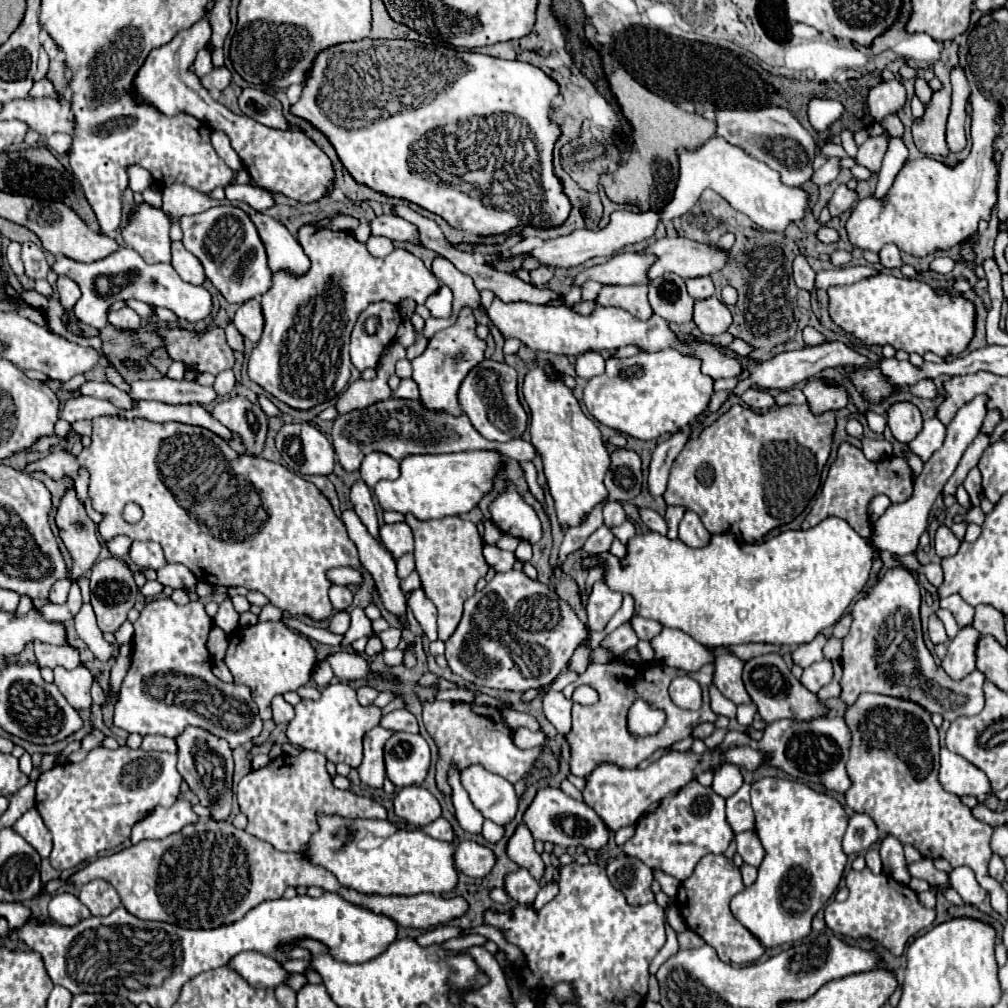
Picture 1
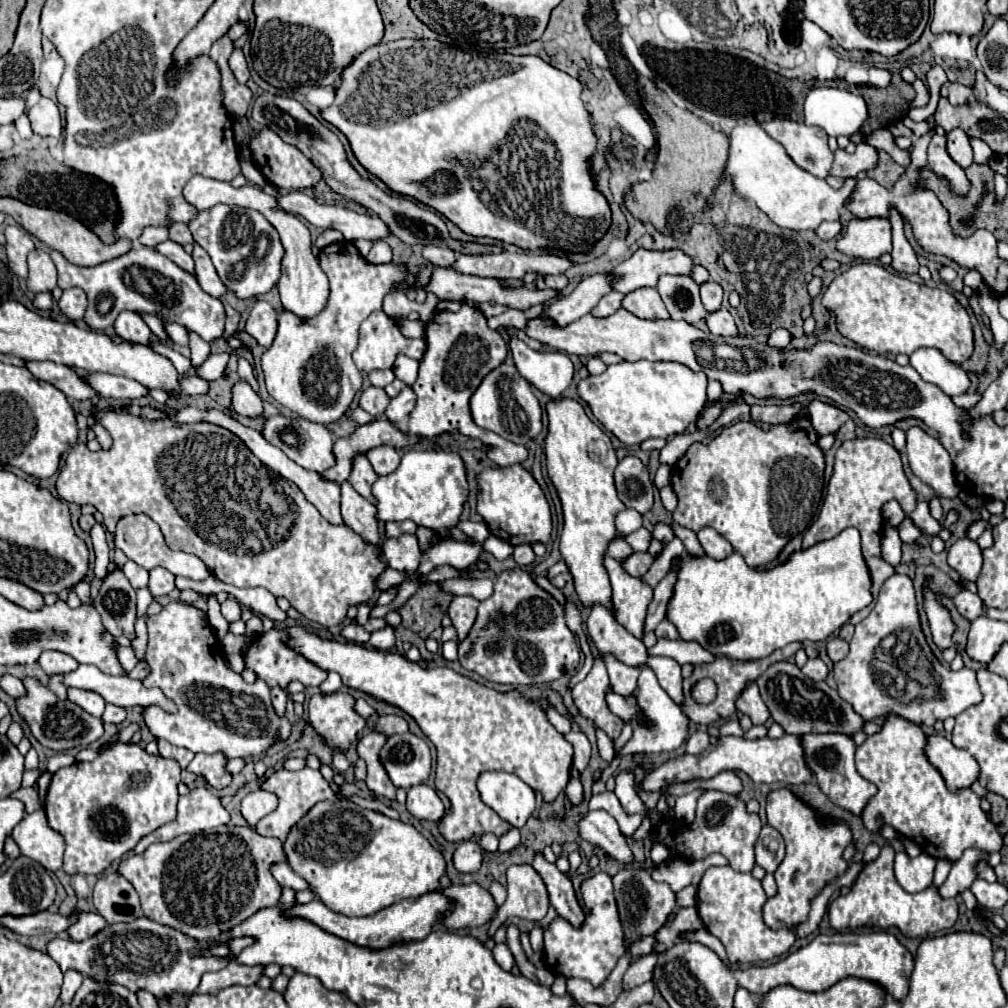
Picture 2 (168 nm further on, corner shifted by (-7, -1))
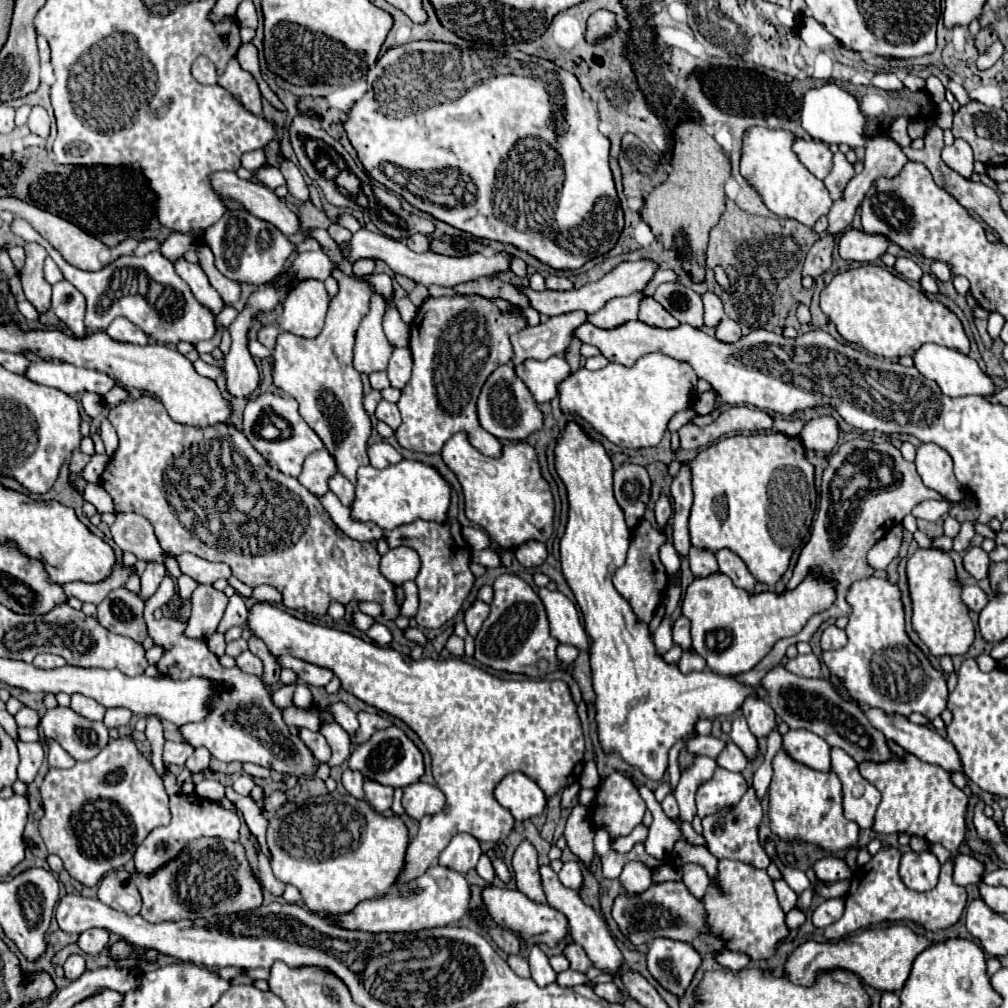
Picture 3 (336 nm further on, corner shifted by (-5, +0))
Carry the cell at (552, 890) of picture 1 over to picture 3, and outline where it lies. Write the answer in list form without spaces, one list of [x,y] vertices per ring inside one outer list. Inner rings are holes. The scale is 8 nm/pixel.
[[[533,944],[527,952],[527,960],[531,966],[531,978],[539,984],[539,986],[547,986],[553,984],[557,980],[557,972],[551,968],[547,956],[539,950],[537,944]]]

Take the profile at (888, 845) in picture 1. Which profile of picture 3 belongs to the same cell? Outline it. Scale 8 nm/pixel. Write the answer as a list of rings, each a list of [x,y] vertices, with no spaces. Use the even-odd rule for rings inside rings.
[[[907,852],[901,856],[899,876],[903,884],[917,892],[927,892],[935,888],[939,878],[939,860],[933,852]]]

